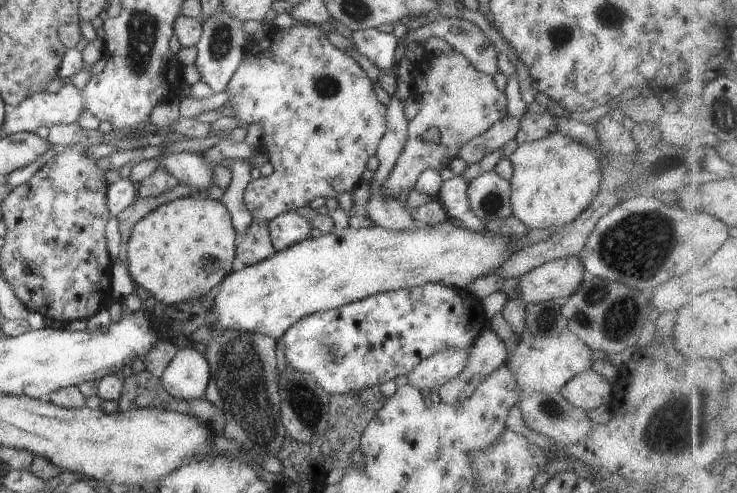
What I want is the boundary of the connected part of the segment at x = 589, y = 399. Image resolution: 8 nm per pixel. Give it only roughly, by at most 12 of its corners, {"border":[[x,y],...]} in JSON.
{"border":[[592,368],[575,374],[559,393],[590,410],[612,400],[612,386]]}

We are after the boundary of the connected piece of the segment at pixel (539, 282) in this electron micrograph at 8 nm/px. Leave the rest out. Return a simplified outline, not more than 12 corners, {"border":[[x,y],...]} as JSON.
{"border":[[577,256],[524,273],[515,294],[526,305],[561,302],[580,286]]}

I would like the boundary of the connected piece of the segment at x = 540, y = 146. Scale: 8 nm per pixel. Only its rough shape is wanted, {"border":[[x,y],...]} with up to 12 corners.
{"border":[[556,130],[511,152],[511,207],[562,228],[600,192],[597,154]]}

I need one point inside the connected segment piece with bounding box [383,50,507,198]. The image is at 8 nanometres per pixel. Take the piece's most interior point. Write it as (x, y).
(453, 95)

